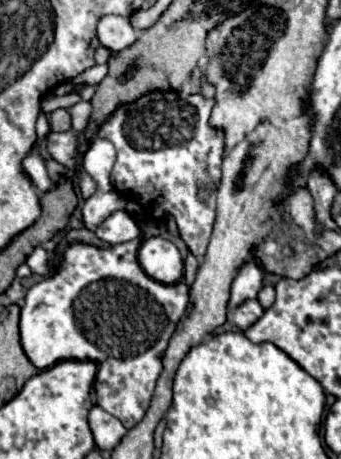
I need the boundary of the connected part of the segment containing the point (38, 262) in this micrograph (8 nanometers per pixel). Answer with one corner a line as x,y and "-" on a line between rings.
37,246
29,256
27,256
27,266
31,268
31,272
35,272
35,274
47,274
47,270
49,270
49,266
47,266
47,252
41,248
41,246

